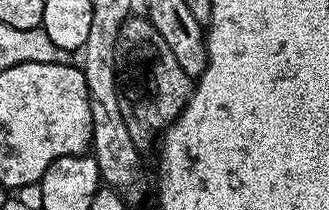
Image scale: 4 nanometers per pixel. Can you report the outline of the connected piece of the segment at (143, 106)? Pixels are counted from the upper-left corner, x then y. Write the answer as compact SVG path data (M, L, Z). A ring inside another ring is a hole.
M129 17L114 49L118 106L134 145L146 149L180 116L194 90L194 80L178 65L170 45L147 17ZM157 134L157 135L156 135Z

